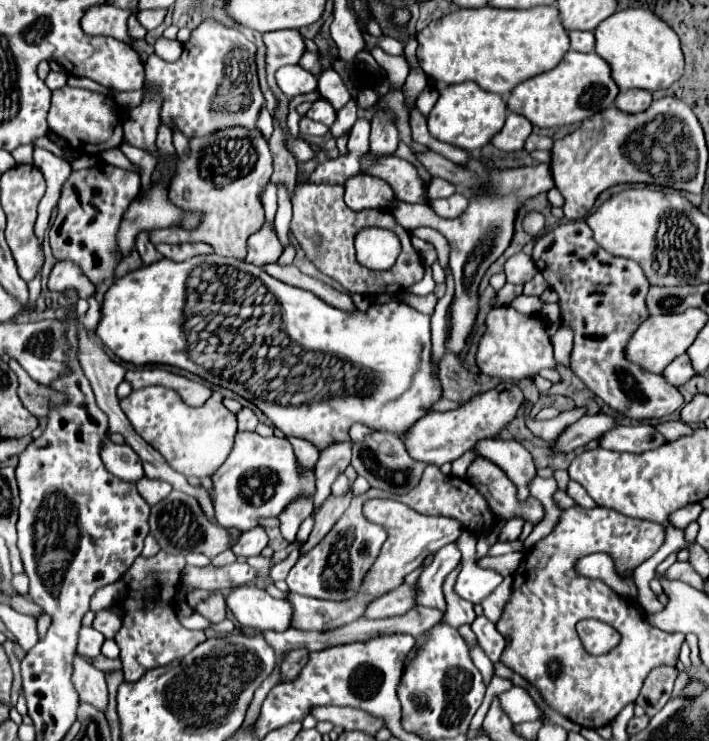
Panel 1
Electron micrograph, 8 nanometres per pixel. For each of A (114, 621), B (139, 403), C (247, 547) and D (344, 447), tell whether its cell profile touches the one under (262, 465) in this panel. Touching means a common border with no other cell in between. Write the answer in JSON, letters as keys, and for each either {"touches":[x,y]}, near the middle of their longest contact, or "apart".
{"A":"apart","B":{"touches":[228,456]},"C":{"touches":[249,528]},"D":{"touches":[315,483]}}

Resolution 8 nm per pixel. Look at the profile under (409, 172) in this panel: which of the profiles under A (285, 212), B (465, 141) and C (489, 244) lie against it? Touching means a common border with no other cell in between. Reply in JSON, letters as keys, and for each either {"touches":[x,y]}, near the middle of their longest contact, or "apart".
{"A":"apart","B":"apart","C":{"touches":[408,202]}}

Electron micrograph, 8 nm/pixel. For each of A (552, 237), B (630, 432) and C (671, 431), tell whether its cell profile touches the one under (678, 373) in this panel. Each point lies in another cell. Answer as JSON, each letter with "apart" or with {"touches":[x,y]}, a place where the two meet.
{"A":{"touches":[668,382]},"B":"apart","C":"apart"}

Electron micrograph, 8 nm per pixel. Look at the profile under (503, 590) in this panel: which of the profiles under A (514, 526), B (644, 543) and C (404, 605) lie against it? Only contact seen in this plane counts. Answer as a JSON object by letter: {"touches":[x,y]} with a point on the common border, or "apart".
{"A":"apart","B":{"touches":[507,601]},"C":"apart"}

